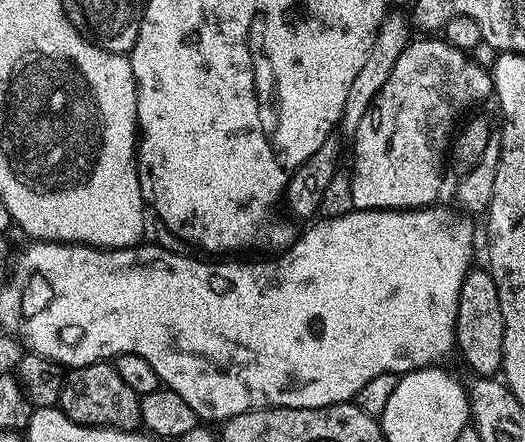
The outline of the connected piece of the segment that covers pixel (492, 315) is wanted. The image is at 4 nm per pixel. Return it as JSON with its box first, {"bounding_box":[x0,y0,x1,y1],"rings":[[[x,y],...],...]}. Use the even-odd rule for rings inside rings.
{"bounding_box":[454,268,504,376],"rings":[[[471,268],[466,271],[464,284],[460,284],[460,300],[456,308],[454,341],[457,353],[474,369],[478,376],[494,376],[502,369],[504,348],[504,316],[500,312],[500,296],[489,269]]]}

